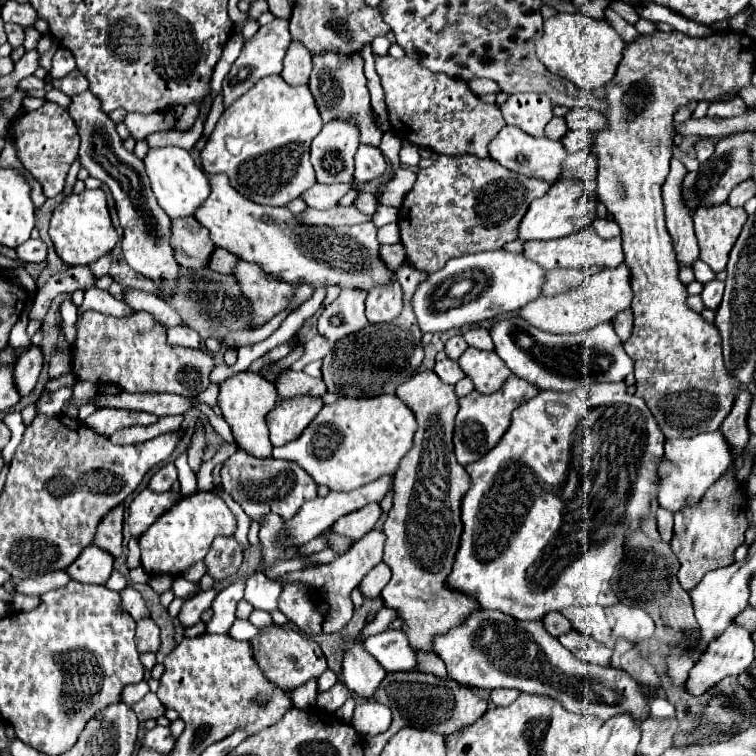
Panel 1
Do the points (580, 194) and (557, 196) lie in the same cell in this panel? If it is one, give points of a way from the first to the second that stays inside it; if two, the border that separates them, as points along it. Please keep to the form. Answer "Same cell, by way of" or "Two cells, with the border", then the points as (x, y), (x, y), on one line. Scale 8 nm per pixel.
Same cell, by way of (568, 196)

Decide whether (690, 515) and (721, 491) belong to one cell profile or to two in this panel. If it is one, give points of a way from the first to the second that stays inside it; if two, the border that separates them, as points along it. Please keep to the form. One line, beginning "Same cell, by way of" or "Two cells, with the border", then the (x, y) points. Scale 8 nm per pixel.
Same cell, by way of (717, 510)

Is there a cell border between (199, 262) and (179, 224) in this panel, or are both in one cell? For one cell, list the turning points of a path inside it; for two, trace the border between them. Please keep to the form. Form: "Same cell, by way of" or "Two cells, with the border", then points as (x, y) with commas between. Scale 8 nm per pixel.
Same cell, by way of (191, 242)

